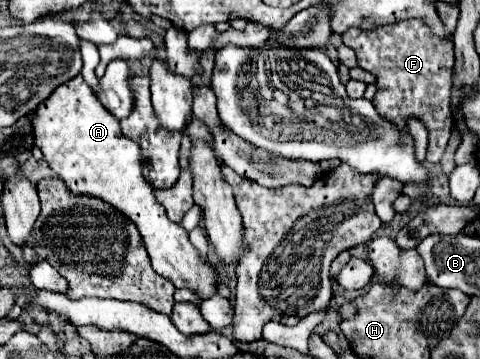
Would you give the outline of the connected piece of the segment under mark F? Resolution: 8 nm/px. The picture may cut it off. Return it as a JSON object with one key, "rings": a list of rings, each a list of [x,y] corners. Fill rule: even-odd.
{"rings":[[[415,19],[399,21],[399,23],[393,23],[393,25],[369,29],[369,31],[367,29],[349,29],[347,33],[343,33],[343,43],[357,53],[359,67],[369,71],[377,79],[377,83],[375,83],[377,85],[377,93],[375,93],[371,103],[375,105],[379,117],[387,117],[387,121],[395,121],[397,129],[403,129],[405,133],[409,133],[409,129],[407,129],[407,121],[409,119],[423,121],[423,125],[429,131],[427,161],[429,163],[439,163],[439,159],[441,159],[441,155],[443,155],[443,151],[447,147],[451,129],[453,129],[451,109],[449,109],[453,63],[455,63],[453,43],[445,41],[441,37],[435,37],[431,33],[431,29],[427,29],[427,25],[423,21],[415,21]]]}

